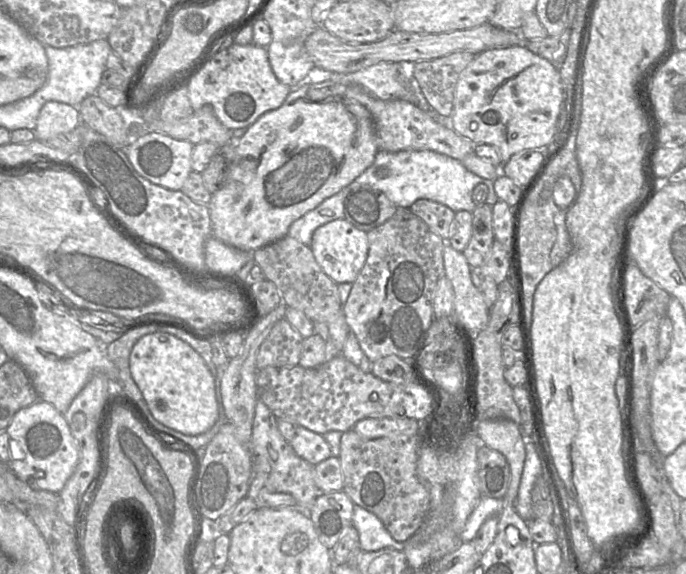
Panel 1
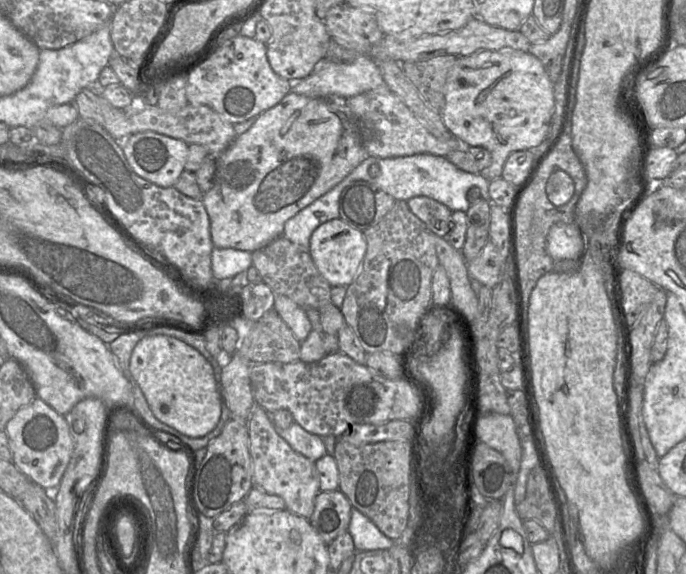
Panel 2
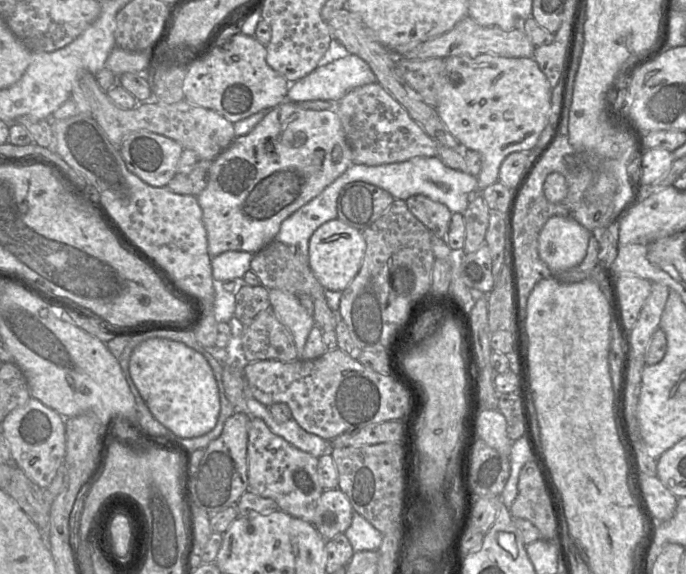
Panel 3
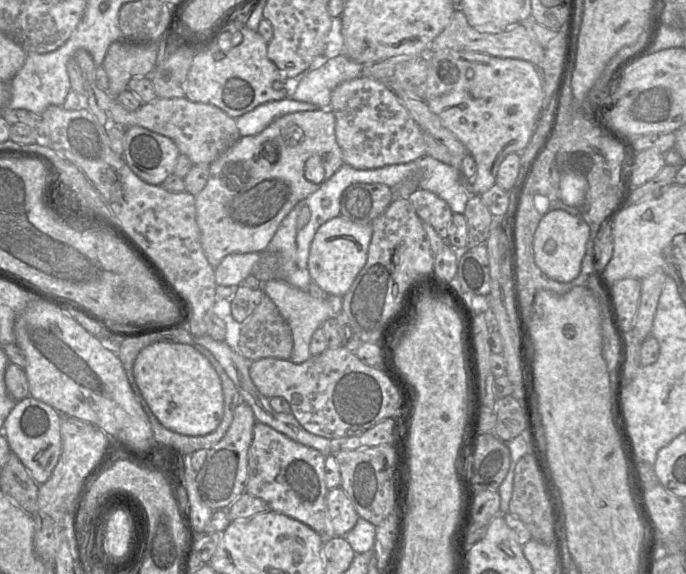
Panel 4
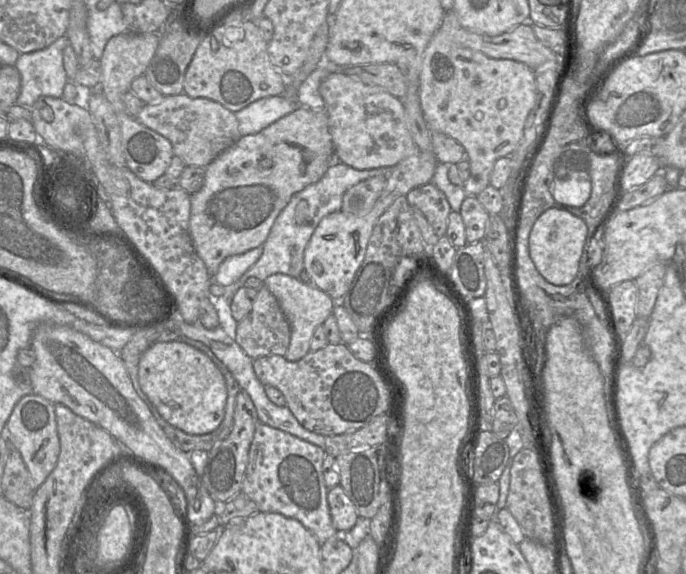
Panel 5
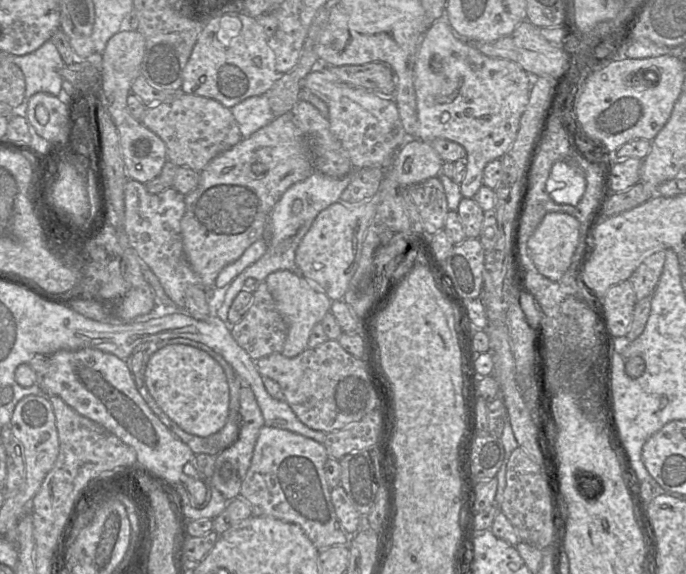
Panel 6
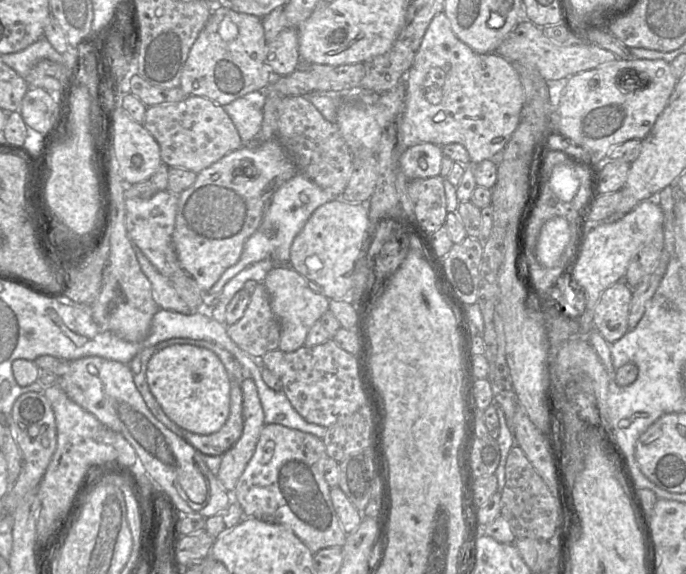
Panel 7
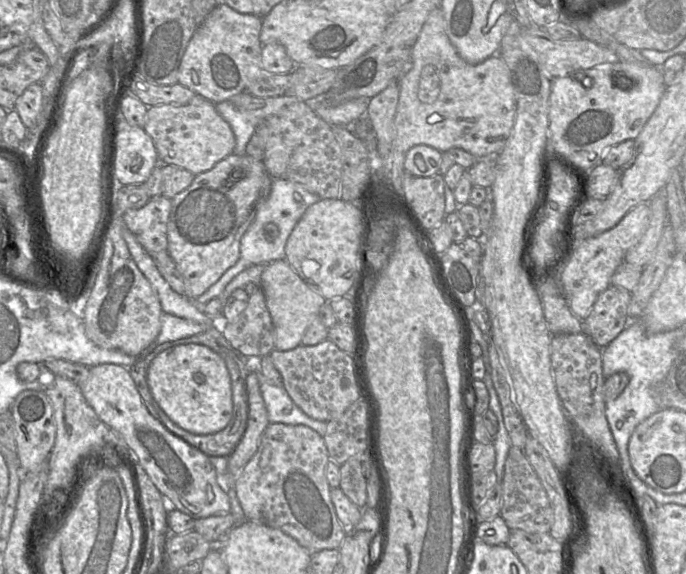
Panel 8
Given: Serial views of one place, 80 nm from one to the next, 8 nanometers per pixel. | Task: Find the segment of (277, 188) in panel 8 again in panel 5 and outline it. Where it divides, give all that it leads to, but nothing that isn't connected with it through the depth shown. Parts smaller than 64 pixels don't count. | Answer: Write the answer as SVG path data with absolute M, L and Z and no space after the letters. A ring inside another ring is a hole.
M334 161L325 174L315 183L295 193L275 219L263 245L242 254L226 257L213 277L215 283L226 290L243 287L249 277L261 281L273 274L282 273L298 278L304 272L304 250L318 223L326 215L341 210L343 194L360 181L375 176L387 178L391 168L357 170L339 161Z

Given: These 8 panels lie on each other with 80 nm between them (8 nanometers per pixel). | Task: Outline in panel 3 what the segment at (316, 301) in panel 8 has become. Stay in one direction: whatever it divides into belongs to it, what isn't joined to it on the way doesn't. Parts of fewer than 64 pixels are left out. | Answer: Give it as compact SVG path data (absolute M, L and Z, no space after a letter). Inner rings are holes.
M269 289L269 302L278 319L290 330L299 359L315 325L313 316L301 305L296 295L279 289Z

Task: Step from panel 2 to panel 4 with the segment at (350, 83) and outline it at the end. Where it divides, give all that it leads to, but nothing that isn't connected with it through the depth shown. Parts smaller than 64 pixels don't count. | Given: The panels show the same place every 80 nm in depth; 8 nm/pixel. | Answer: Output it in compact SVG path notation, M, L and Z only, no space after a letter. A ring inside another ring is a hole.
M346 55L329 59L323 66L310 68L302 74L295 88L289 90L289 97L296 101L329 108L331 93L340 83L362 75L363 65Z

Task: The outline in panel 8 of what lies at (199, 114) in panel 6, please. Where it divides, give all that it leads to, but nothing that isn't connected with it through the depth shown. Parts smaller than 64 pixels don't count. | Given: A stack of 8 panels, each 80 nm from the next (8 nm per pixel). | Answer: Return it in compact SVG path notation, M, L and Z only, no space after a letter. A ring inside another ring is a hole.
M199 95L184 105L149 106L143 129L152 138L161 164L173 164L194 175L212 168L218 161L231 154L235 147L235 135L228 122L217 112L213 102Z

